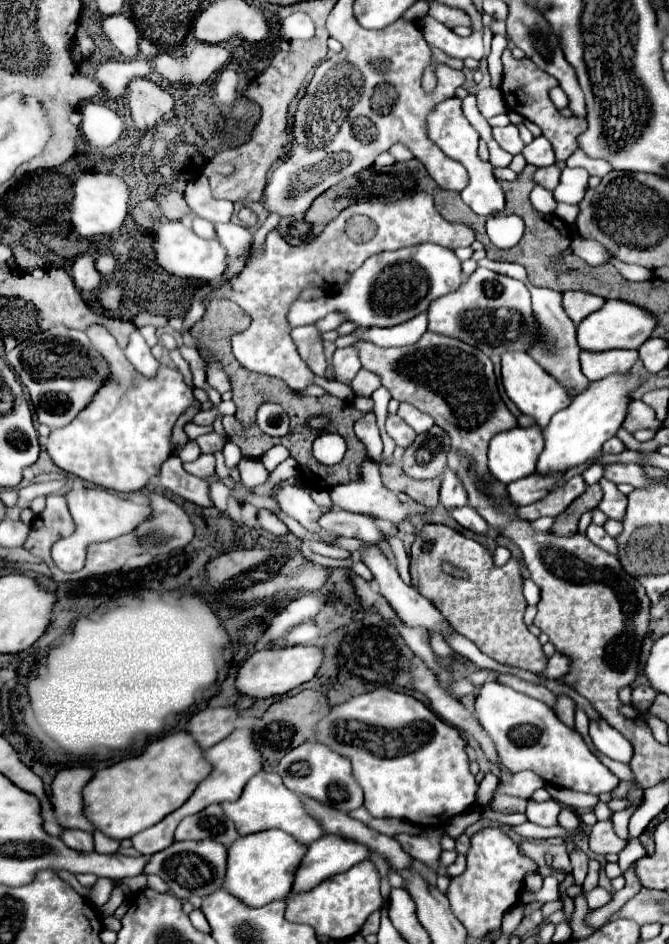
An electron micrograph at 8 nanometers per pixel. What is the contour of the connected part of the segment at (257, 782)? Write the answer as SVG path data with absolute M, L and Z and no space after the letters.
M261 770L257 776L253 776L253 780L249 780L249 784L245 786L245 792L241 794L241 798L237 802L223 802L221 808L235 822L235 828L241 836L269 830L269 828L281 828L281 830L289 832L291 836L297 836L297 840L301 840L301 844L311 844L313 840L317 840L323 834L317 820L313 820L301 808L299 796L295 792L291 792L289 788L285 788L281 776L277 772Z

